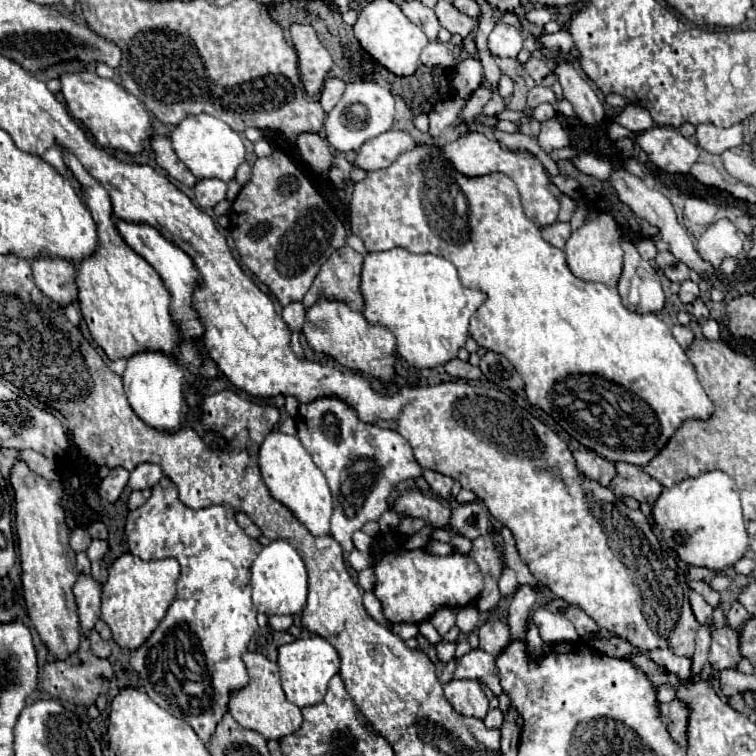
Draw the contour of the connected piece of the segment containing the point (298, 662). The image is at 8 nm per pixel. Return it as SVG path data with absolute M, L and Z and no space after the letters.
M312 635L312 637L300 637L292 643L282 645L278 649L278 667L280 667L280 677L282 677L282 689L288 701L296 703L298 707L308 707L324 699L328 681L340 669L340 657L336 649L324 637Z

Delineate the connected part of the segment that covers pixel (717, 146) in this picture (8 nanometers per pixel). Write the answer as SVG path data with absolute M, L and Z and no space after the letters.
M712 123L696 125L698 145L710 153L722 153L726 149L742 145L742 125L736 123L732 127L716 127Z

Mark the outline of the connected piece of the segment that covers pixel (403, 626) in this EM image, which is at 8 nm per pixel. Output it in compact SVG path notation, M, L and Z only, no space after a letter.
M396 623L396 625L392 625L392 633L406 641L406 639L418 635L418 627L414 623Z

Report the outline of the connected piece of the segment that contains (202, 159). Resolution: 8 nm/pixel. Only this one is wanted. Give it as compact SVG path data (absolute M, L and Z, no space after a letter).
M190 115L182 119L174 131L170 133L172 147L178 155L178 159L190 169L190 173L196 179L208 179L208 177L218 177L222 181L230 181L236 175L238 165L246 157L246 147L242 143L240 133L232 131L224 121L212 117L212 115Z

